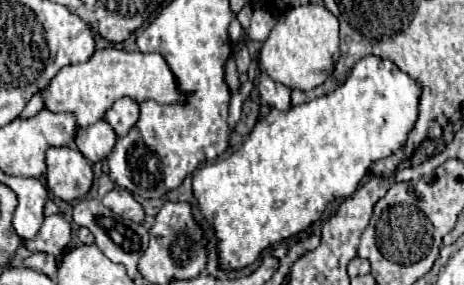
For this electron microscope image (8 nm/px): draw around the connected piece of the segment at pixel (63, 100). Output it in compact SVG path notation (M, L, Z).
M119 48L95 50L95 54L75 66L65 66L51 84L43 90L45 106L51 112L73 112L77 126L91 126L105 118L107 108L123 96L129 96L135 102L155 100L159 104L185 104L189 98L183 92L169 68L169 64L159 54L127 52Z

